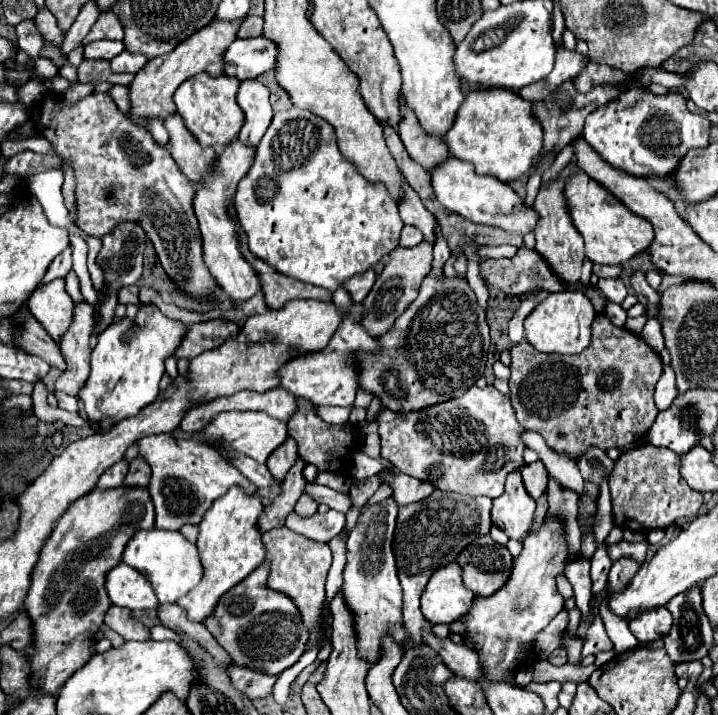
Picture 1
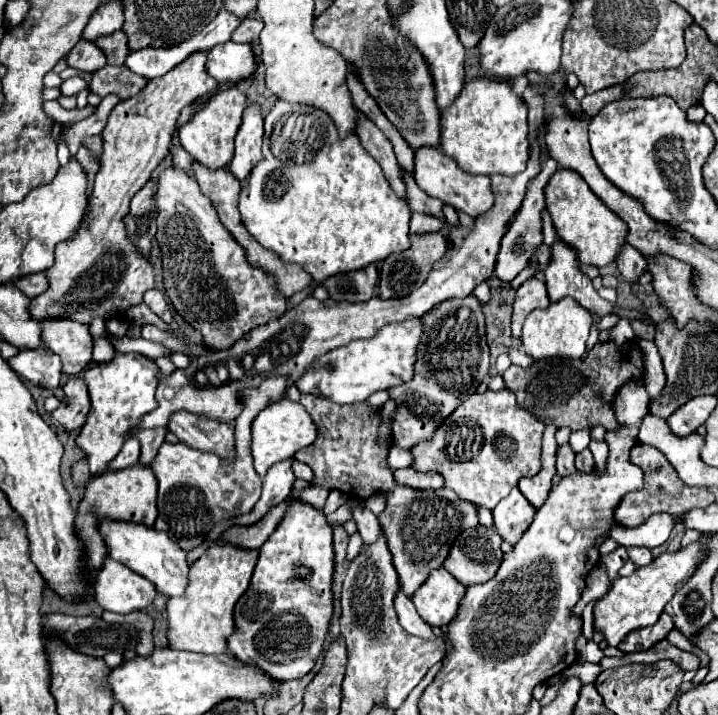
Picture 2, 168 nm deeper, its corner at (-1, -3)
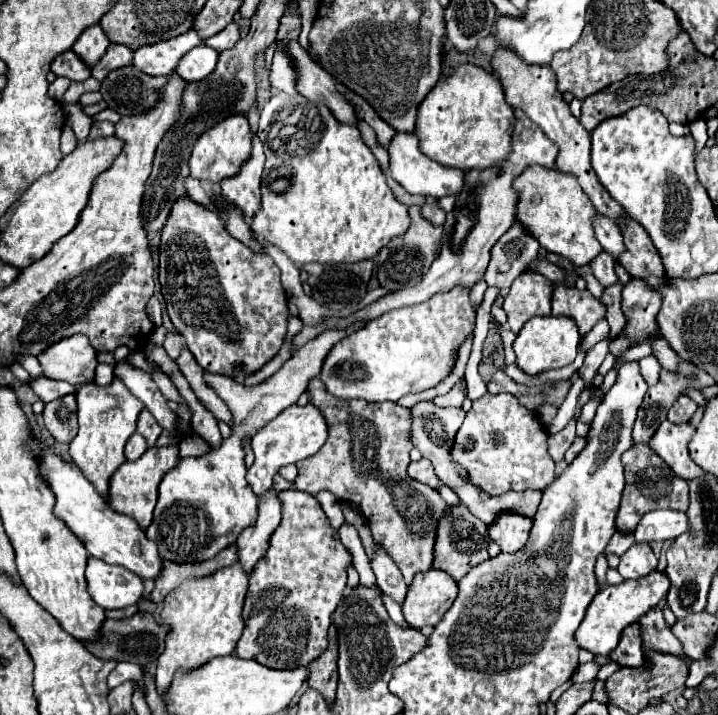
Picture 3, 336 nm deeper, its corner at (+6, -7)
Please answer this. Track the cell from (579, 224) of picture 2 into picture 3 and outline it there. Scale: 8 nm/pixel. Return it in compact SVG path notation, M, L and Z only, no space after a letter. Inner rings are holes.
M542 165L528 167L520 177L514 179L514 189L518 191L516 201L516 221L544 247L548 253L562 255L570 259L576 267L584 267L596 253L602 251L594 229L590 227L590 215L594 215L594 205L578 185L572 175L560 173L558 169L548 169Z

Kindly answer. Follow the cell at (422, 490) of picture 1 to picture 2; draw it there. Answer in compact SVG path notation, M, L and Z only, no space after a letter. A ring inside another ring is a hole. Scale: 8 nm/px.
M397 469L393 477L395 477L397 485L411 487L411 489L441 489L443 487L441 475L433 475L433 473L419 473L419 471L411 471L411 469Z

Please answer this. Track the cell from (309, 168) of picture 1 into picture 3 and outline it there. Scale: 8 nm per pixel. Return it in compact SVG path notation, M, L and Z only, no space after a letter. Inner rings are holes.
M276 93L264 105L258 137L264 143L266 167L262 175L262 209L252 219L252 231L280 247L296 265L316 263L356 263L372 259L388 241L410 227L408 207L392 195L386 177L360 137L358 127L340 123L324 103Z

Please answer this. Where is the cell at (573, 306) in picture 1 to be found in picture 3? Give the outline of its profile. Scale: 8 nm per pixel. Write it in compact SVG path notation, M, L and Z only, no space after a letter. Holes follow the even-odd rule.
M534 317L526 321L526 325L520 329L514 341L514 351L516 351L516 365L528 373L528 375L540 375L550 369L560 369L570 365L576 359L580 335L578 327L574 327L572 319L566 317Z

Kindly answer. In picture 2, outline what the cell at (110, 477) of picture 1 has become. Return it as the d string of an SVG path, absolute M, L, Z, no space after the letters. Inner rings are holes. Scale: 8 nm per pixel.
M133 437L123 443L119 455L109 463L107 471L121 471L121 469L133 467L137 461L139 461L139 441Z

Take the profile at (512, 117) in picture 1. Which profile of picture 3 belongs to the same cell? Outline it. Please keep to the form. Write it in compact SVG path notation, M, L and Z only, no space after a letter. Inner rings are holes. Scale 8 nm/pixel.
M464 63L440 79L420 103L416 137L430 159L462 171L486 169L510 155L514 111L504 99L500 81L478 65Z

